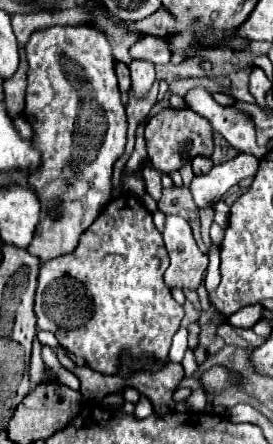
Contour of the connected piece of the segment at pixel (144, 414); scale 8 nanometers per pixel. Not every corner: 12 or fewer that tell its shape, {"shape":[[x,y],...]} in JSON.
{"shape":[[141,396],[135,405],[134,416],[147,418],[153,413],[150,400]]}

